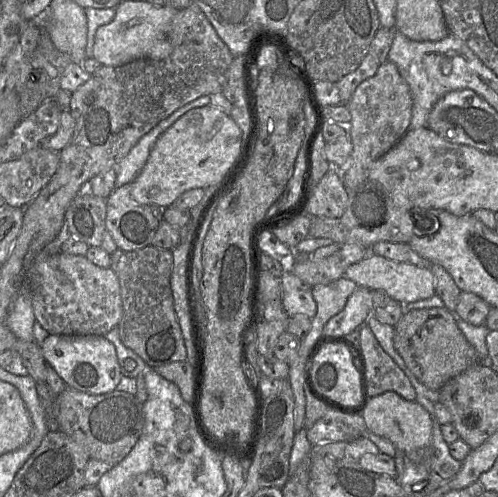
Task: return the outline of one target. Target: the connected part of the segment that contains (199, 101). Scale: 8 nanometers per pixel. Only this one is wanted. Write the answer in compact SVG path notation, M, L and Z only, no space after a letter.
M210 95L201 96L172 113L145 134L129 153L113 168L116 169L115 188L132 183L144 168L158 138L188 111L210 104Z

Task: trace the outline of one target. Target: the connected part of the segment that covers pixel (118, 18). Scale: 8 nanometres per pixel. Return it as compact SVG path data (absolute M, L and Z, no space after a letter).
M121 1L115 8L114 19L96 31L93 59L102 66L117 67L139 59L167 58L173 51L167 38L169 26L179 11L172 7L155 7L147 1Z

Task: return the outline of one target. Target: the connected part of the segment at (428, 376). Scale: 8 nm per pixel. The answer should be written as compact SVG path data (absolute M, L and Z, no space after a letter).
M446 308L406 312L394 326L394 347L418 381L435 391L471 365L480 363L475 348L458 327L456 315Z

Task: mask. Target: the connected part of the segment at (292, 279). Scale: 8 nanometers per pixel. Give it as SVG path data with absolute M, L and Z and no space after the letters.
M287 267L281 276L281 284L281 302L287 314L289 316L304 315L312 319L317 312L312 287L305 284Z

